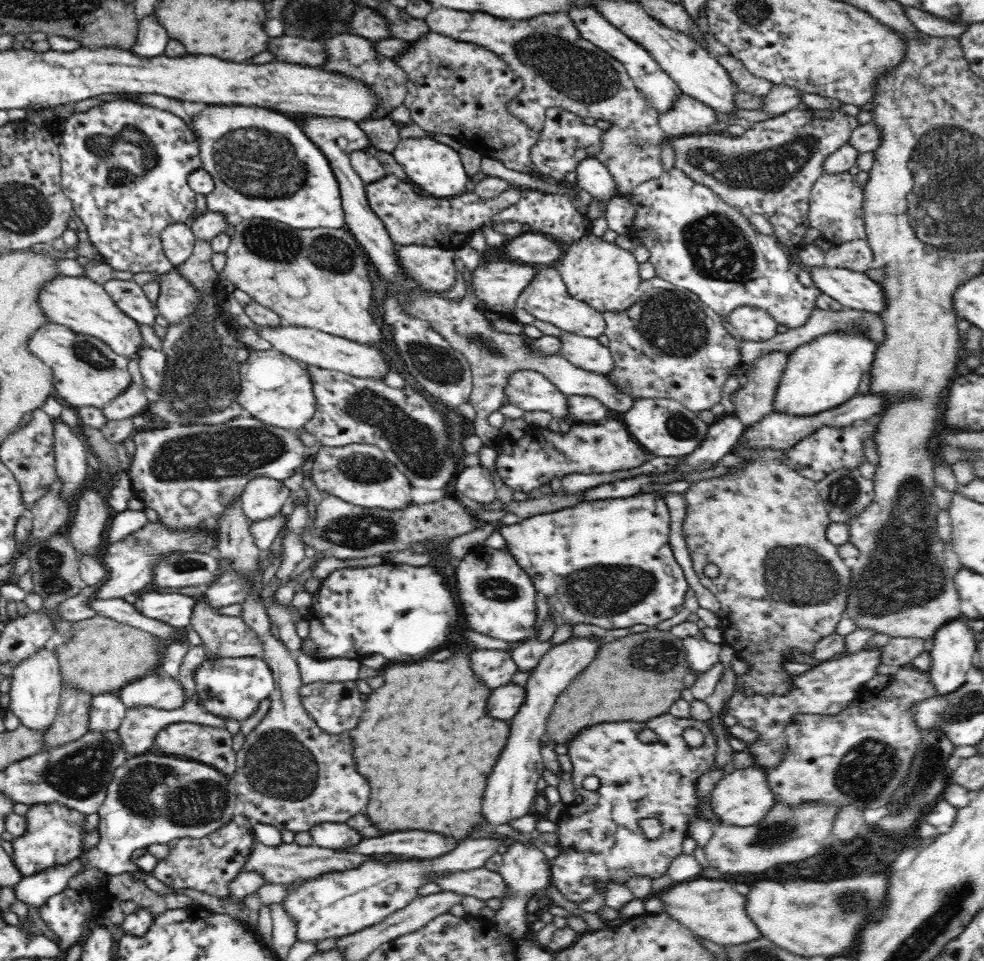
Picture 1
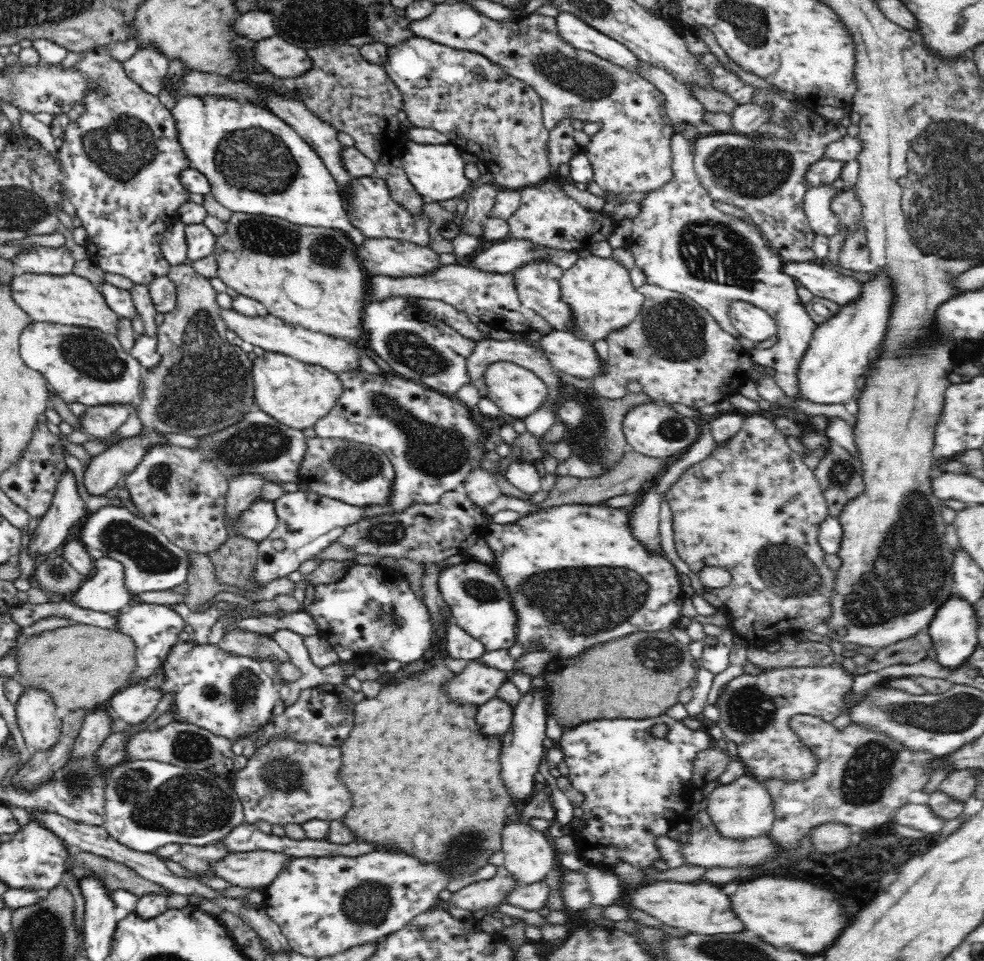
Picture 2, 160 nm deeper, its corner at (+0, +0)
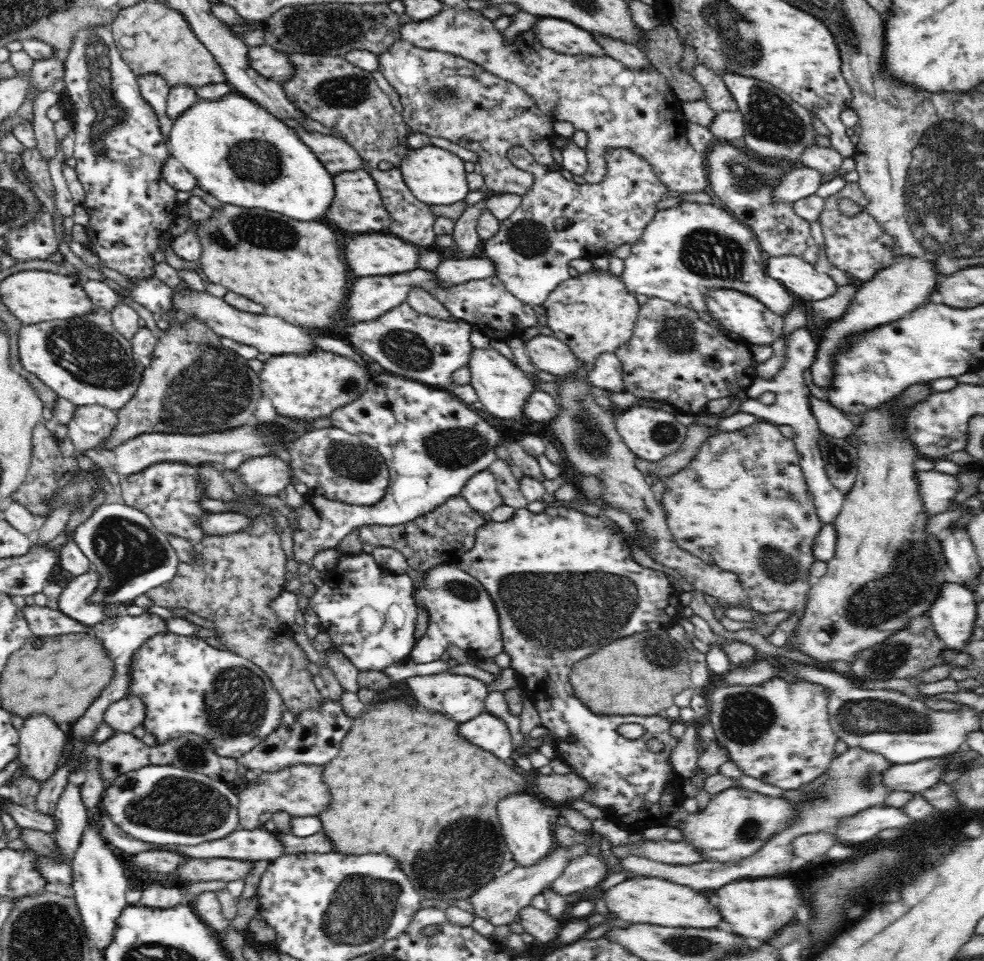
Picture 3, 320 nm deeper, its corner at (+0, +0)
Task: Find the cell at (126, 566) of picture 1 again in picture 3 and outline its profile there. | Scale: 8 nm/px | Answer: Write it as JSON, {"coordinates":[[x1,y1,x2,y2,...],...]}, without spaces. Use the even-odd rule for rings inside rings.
{"coordinates":[[88,571,74,577,58,596,58,609,84,626,93,627,102,622,106,618,105,604,90,604,86,601,86,598,92,594,92,590,96,590,98,580,100,580,98,571]]}

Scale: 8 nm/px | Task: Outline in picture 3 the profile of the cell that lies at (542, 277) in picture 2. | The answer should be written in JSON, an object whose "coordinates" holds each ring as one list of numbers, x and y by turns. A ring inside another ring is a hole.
{"coordinates":[[513,146,507,157,512,159,515,167,531,172,535,183,522,197,520,206,506,220,500,221,498,232,484,242,480,255,488,257,494,263,494,274,518,300,532,306,545,305,551,292,569,279,570,260,586,258,592,261,612,254,623,244,630,247,635,245,649,221,659,211,656,207,658,202,670,197,669,188,657,178,648,161,630,150,611,150,606,156,607,175,598,184,579,184,564,179,560,172,547,169,536,162,523,146]]}

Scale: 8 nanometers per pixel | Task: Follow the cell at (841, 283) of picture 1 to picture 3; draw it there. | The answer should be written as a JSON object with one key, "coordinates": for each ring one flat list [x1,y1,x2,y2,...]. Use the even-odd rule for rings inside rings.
{"coordinates":[[766,255,767,275,779,280,796,298,804,302,819,301,832,296,837,290,834,280,814,269,802,257]]}

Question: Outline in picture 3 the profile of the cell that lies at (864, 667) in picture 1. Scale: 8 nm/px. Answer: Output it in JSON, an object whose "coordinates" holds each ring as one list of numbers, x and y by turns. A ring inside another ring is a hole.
{"coordinates":[[776,676,759,685,721,686,720,688,714,688,714,691,710,694,710,700,712,700,712,702,708,704,709,713,706,720,714,729,715,740,718,741,720,745,724,745,724,748,728,751,729,760,736,763,736,766,742,771,743,775,759,778,766,782,766,784,778,786,778,788,786,790,797,789,800,788,800,786,804,786,804,784,808,784,808,782,812,782,815,778,818,778,822,772,827,772,827,768,830,766,832,760,832,752,834,752,834,745,836,744,837,738,829,723,828,694,828,688,820,684,809,683,804,680,792,682,786,680,786,678,779,678]]}

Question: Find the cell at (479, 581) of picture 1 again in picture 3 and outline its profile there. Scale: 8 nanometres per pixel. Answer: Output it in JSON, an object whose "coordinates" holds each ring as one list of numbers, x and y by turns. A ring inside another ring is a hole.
{"coordinates":[[440,564,422,572,422,579,415,586,416,607,422,607,428,616,426,640,418,640,412,648,410,658,418,664,441,660,446,648,456,646,460,650,475,650,491,659,503,652,499,613,490,600,488,591,476,577,470,576,459,564]]}

